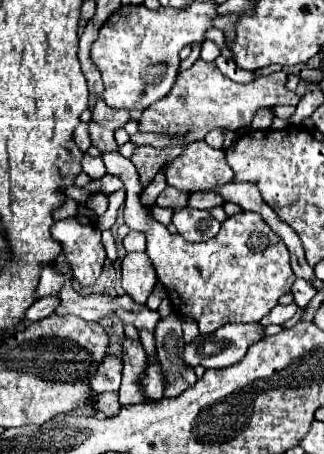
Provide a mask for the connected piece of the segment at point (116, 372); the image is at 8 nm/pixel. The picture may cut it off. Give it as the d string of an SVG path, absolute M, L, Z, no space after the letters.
M107 356L105 362L101 362L99 370L95 372L95 376L89 382L91 390L95 390L97 394L101 394L105 390L117 392L119 390L119 384L121 384L121 368L123 368L121 358Z

